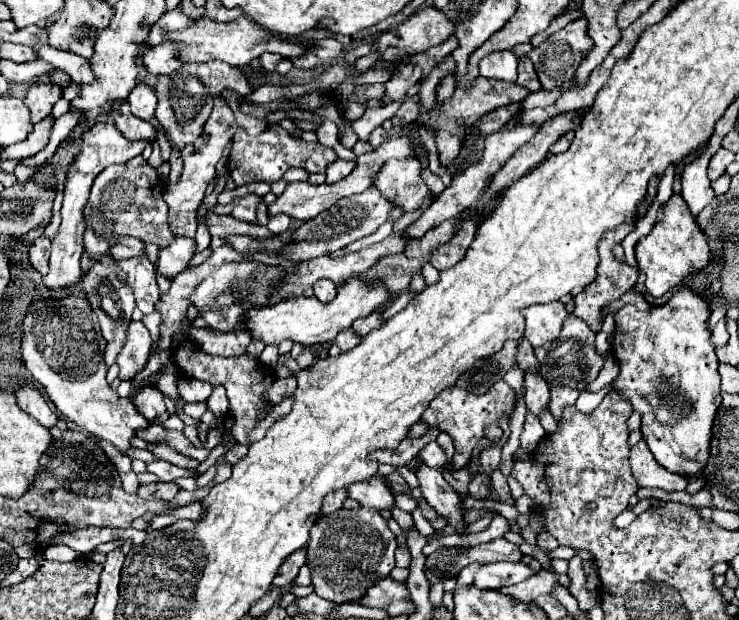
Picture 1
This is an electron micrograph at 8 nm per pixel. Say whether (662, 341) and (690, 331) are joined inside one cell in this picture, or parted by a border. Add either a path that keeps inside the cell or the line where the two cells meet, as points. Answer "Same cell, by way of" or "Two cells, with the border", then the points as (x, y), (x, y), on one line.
Same cell, by way of (676, 337)

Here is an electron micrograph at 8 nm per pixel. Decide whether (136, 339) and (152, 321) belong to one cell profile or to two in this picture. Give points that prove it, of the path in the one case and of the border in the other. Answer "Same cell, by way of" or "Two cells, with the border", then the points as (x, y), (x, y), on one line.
Two cells, with the border (142, 321), (145, 324), (146, 328), (149, 330), (150, 336), (153, 340), (154, 347), (152, 349), (152, 352)

